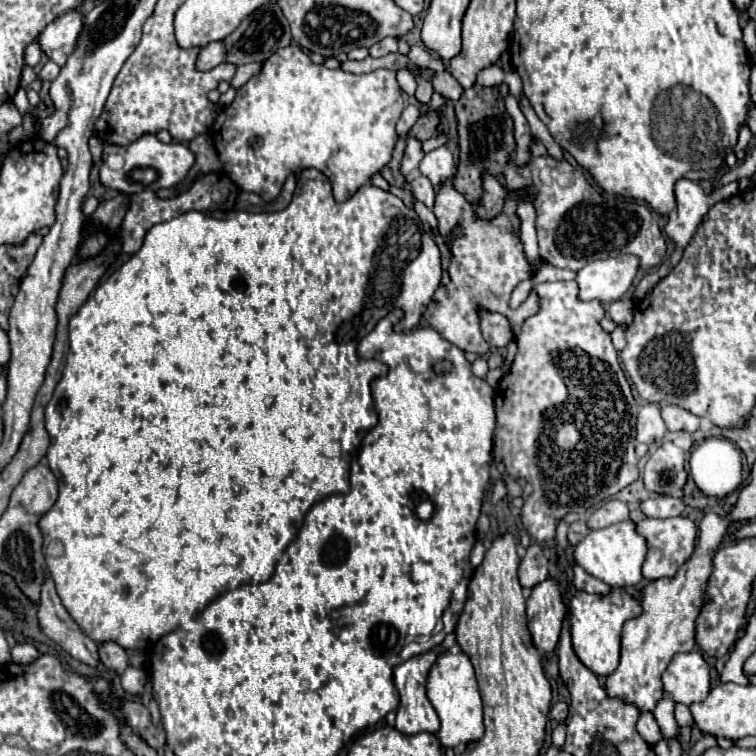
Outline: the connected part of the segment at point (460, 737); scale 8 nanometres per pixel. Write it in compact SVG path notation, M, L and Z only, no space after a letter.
M440 653L436 663L430 669L428 677L428 699L434 705L440 717L440 731L438 739L444 747L456 747L458 743L466 743L470 739L480 739L484 733L482 725L482 699L474 675L474 667L466 653Z

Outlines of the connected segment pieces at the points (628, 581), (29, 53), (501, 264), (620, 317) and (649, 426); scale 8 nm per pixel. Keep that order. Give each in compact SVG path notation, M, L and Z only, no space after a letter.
M634 521L614 523L604 529L590 531L576 547L574 561L592 577L608 583L610 587L632 587L642 579L642 563L646 557L646 539L638 535Z
M34 39L24 51L24 63L30 65L30 67L36 67L40 63L40 57L42 57L42 49L40 49L38 39Z
M440 187L436 193L436 201L432 207L432 213L438 219L438 231L442 237L450 235L450 231L460 225L462 237L452 243L450 247L450 285L442 285L436 289L424 319L430 323L432 329L436 329L442 339L454 343L462 351L474 351L474 353L488 353L488 343L482 339L478 331L478 307L486 307L490 311L508 309L510 293L514 287L530 277L530 267L526 263L522 243L518 239L518 217L516 217L516 201L506 199L504 211L494 221L482 221L476 219L476 213L470 211L470 203L458 195L452 187Z
M618 299L614 303L610 303L608 313L612 317L612 321L616 325L628 327L632 323L632 315L634 315L634 303L630 299Z
M648 403L640 407L638 423L636 423L636 439L640 443L654 443L662 439L666 433L666 425L660 417L660 407L656 403Z

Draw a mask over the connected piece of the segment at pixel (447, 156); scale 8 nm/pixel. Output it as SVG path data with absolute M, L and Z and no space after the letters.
M448 147L434 149L426 153L426 157L420 163L420 173L430 179L434 187L440 187L444 181L454 177L454 157Z

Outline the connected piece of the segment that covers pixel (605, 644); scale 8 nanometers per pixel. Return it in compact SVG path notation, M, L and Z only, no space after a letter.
M612 589L610 595L590 595L578 591L570 599L570 635L578 659L596 675L610 675L620 661L620 631L624 621L642 613L640 603L624 589Z

